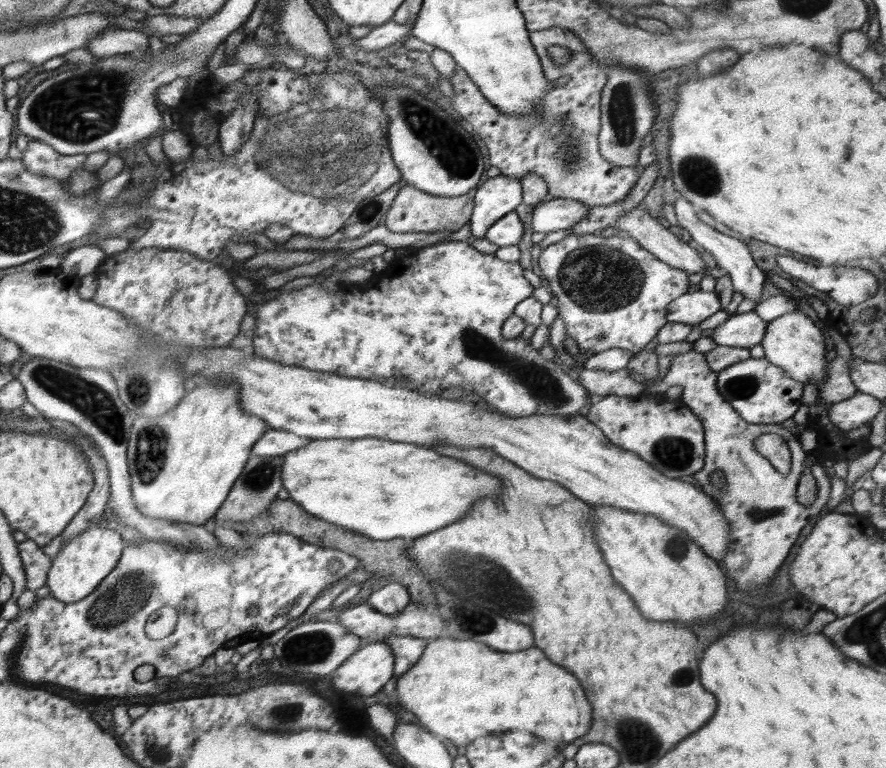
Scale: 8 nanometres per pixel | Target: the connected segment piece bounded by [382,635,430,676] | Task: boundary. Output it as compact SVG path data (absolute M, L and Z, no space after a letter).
M390 636L382 639L392 647L394 653L394 676L402 676L420 660L424 648L428 646L428 639L412 636Z

